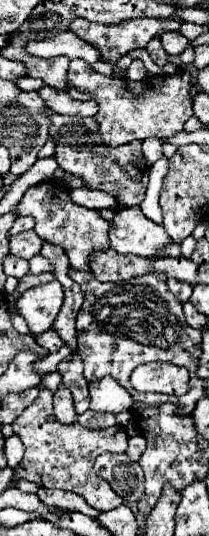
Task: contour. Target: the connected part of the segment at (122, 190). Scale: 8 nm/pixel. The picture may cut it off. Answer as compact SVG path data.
M53 111L49 113L49 117L51 117L49 135L57 145L55 157L63 171L81 177L83 187L87 189L101 189L113 193L113 197L117 197L117 201L121 201L127 207L139 205L143 201L145 187L149 181L149 169L141 153L141 141L133 141L115 149L105 147L103 151L97 151L89 157L89 145L79 145L79 119L71 119L67 115L59 115Z

